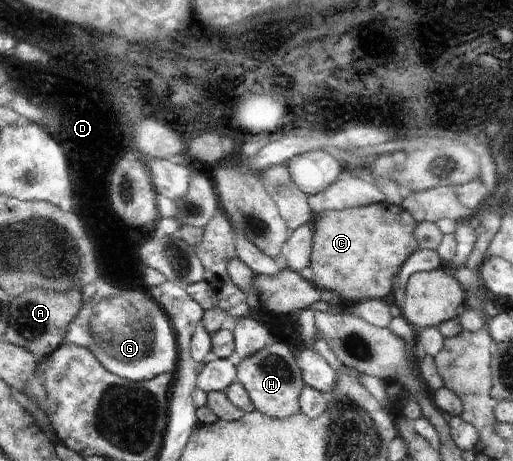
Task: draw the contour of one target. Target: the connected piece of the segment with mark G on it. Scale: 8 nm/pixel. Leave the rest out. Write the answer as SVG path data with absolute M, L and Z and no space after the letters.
M104 280L95 282L94 297L84 304L76 320L69 325L64 341L88 347L104 359L110 371L129 381L147 381L155 376L174 374L178 348L173 325L152 302L148 291L118 290Z

